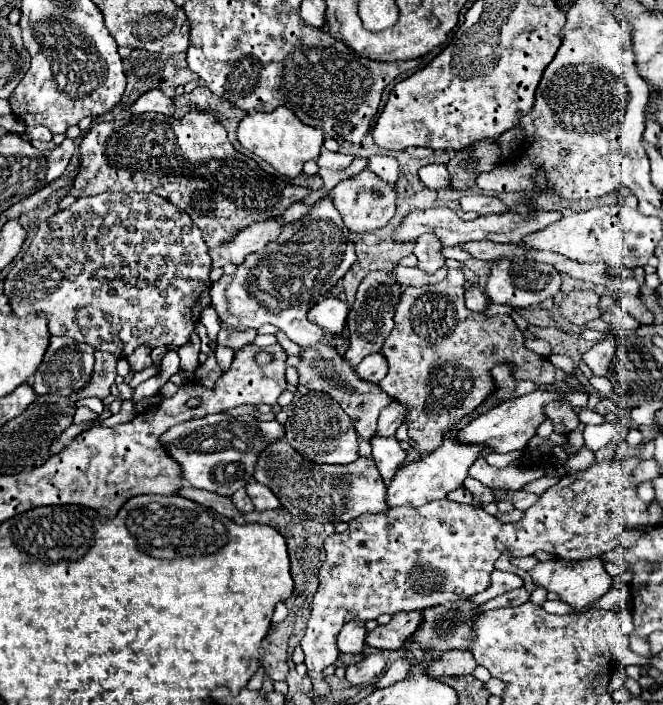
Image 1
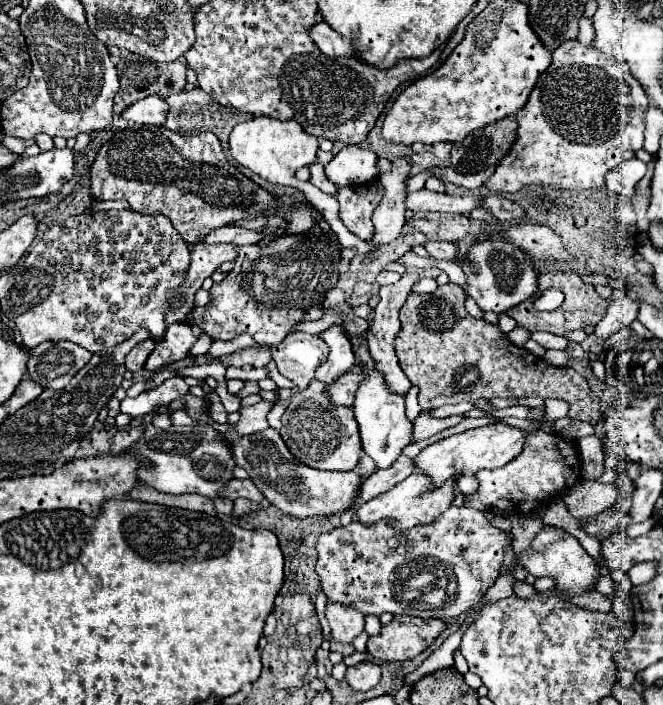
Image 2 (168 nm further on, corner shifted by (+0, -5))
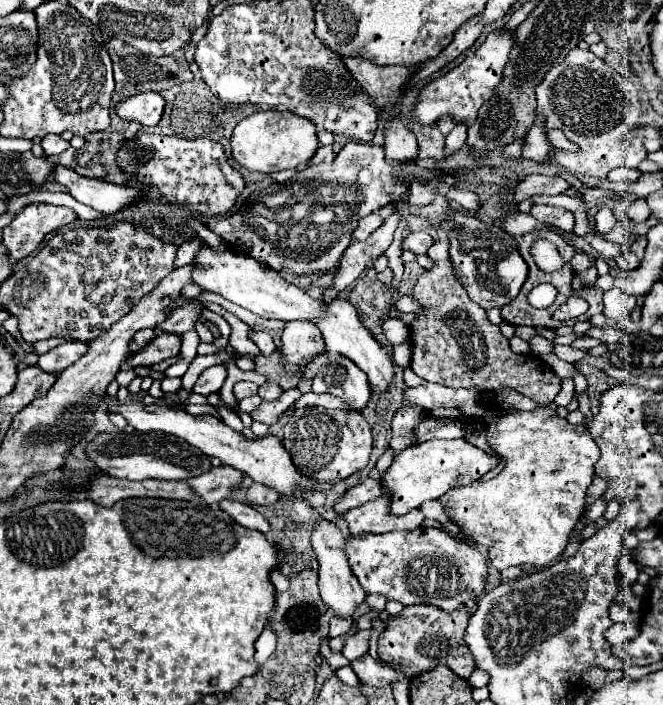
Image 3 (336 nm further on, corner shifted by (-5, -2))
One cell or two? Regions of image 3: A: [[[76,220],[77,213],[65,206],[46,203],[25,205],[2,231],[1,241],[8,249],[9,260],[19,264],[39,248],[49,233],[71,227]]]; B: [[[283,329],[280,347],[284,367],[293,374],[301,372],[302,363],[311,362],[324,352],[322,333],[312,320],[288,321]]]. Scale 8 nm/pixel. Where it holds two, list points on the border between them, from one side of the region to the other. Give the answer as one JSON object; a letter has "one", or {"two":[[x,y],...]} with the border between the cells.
{"A":"one","B":"one"}

